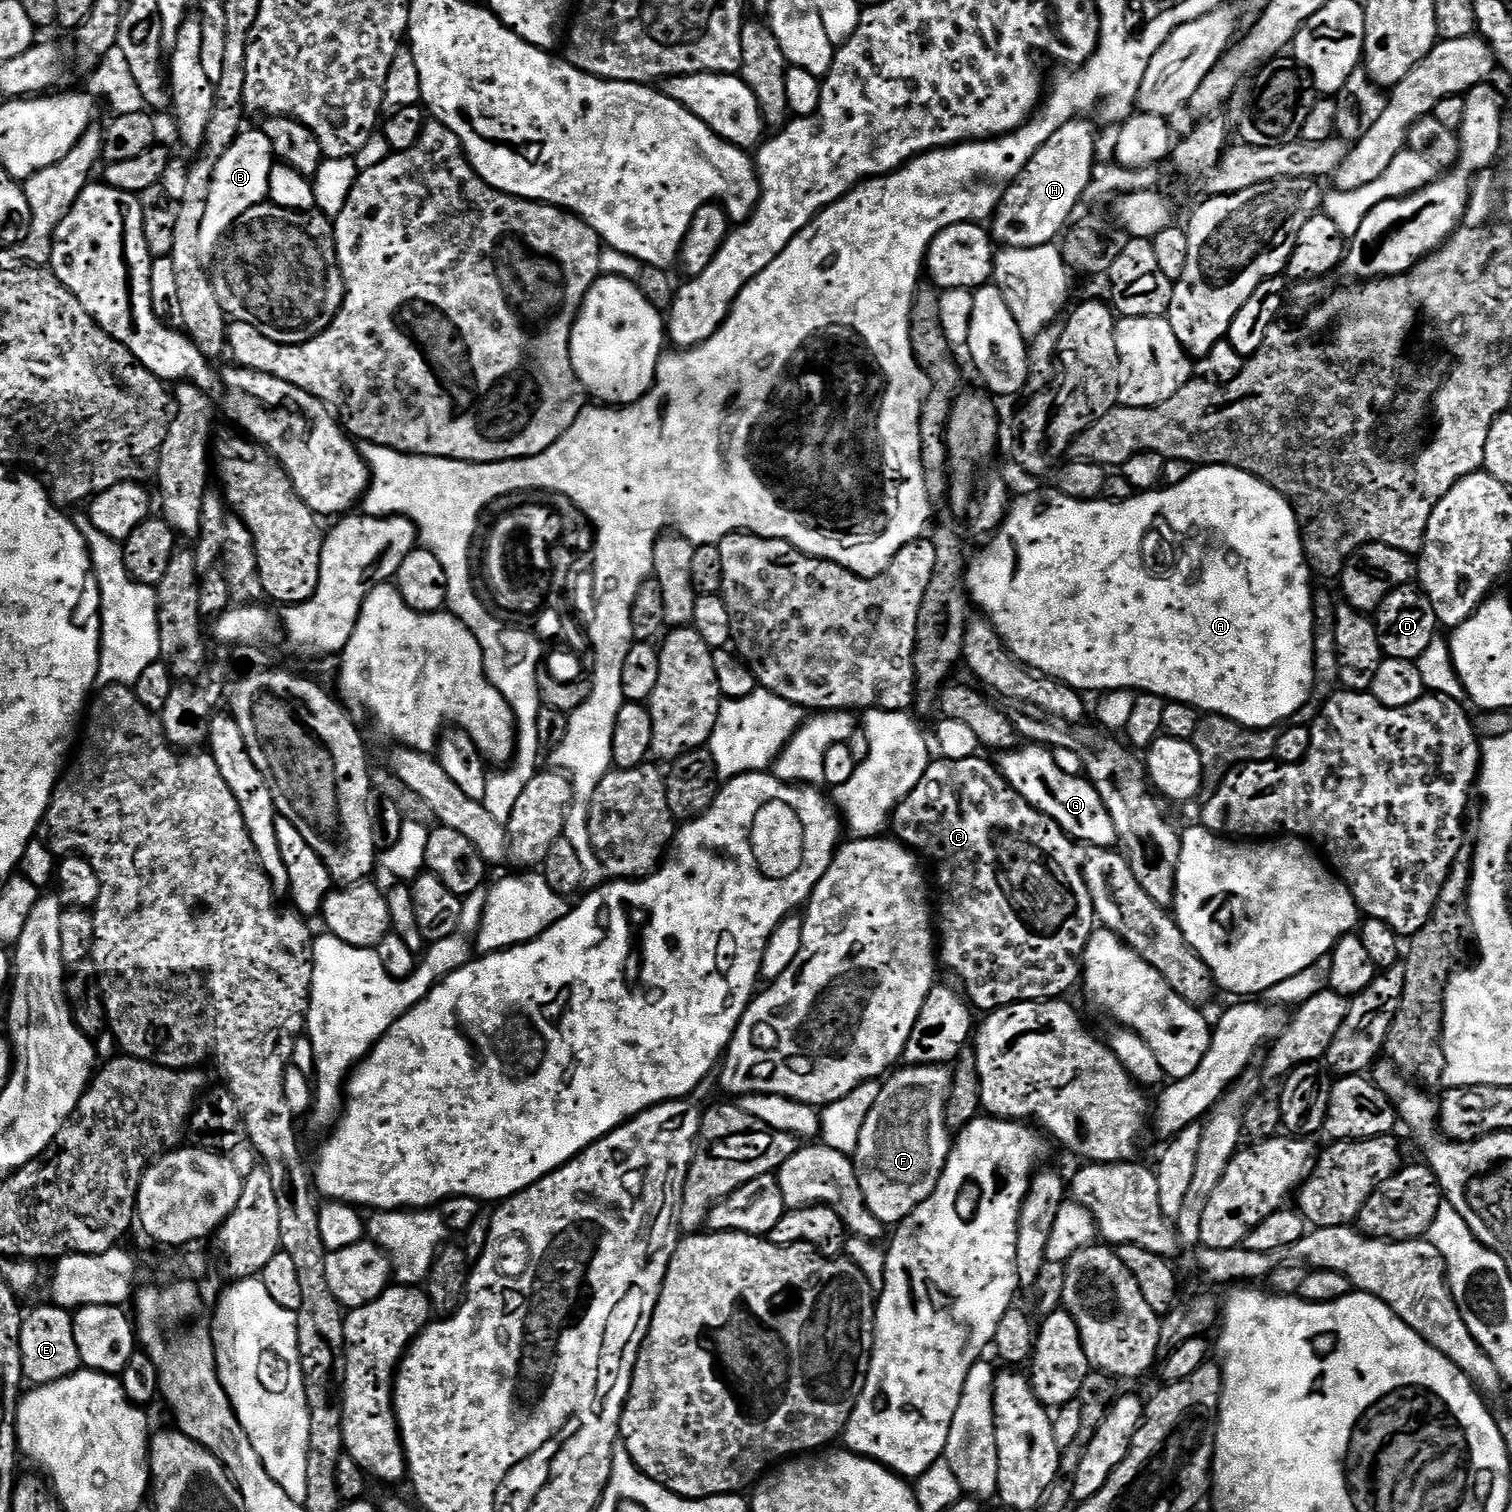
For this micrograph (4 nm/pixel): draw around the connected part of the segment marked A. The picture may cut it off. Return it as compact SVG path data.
M1210 464L1210 465L1207 465L1207 466L1200 466L1200 467L1197 467L1197 468L1196 468L1196 469L1195 469L1195 470L1193 470L1193 472L1192 472L1192 473L1191 473L1191 474L1190 474L1190 478L1186 478L1186 482L1182 482L1182 483L1181 483L1181 484L1174 484L1174 485L1171 485L1171 486L1164 486L1164 487L1161 487L1161 488L1160 488L1160 489L1159 489L1159 490L1151 490L1151 491L1141 491L1141 492L1140 492L1140 493L1139 493L1139 494L1134 494L1134 495L1132 495L1132 496L1131 496L1131 497L1130 497L1130 498L1129 498L1129 500L1127 500L1127 501L1126 501L1126 502L1122 502L1122 503L1121 503L1121 504L1115 504L1115 503L1114 503L1114 502L1110 502L1110 501L1109 501L1109 500L1105 500L1105 499L1103 499L1103 498L1101 498L1101 499L1098 499L1098 500L1075 500L1075 499L1074 499L1074 498L1070 498L1070 497L1069 497L1069 496L1067 496L1067 495L1066 495L1066 494L1062 494L1062 493L1061 493L1061 492L1058 492L1058 491L1055 491L1055 490L1049 490L1049 492L1028 492L1028 493L1026 493L1026 494L1025 494L1025 496L1020 496L1020 497L1018 497L1018 498L1017 498L1017 500L1016 500L1016 497L1015 497L1015 499L1013 499L1013 500L1012 500L1012 501L1011 501L1011 504L1010 504L1010 507L1009 507L1009 509L1008 509L1008 513L1007 513L1007 514L1005 514L1005 516L1004 516L1004 520L1003 520L1003 521L1002 521L1002 523L1000 523L1000 528L999 528L999 529L998 529L998 531L997 531L997 532L993 532L993 533L992 533L992 535L991 535L991 537L990 537L990 539L989 539L989 540L988 540L988 541L987 541L987 543L985 543L985 544L988 544L988 545L986 545L986 546L985 546L985 548L984 548L984 549L982 549L982 550L981 550L981 552L980 552L980 553L978 553L978 554L977 554L977 556L976 556L976 557L974 557L974 558L973 558L973 560L972 560L972 557L971 557L971 559L969 559L969 560L968 560L968 561L967 561L967 564L966 564L966 591L967 591L967 593L968 593L968 595L969 595L969 597L970 597L970 600L971 600L971 603L972 603L972 604L973 604L973 605L975 605L975 607L976 607L976 604L977 604L977 606L978 606L978 607L980 607L980 608L981 608L981 610L982 610L982 611L984 611L984 612L981 612L981 613L982 613L982 616L983 616L983 619L986 619L986 620L989 620L989 621L990 621L990 623L992 623L992 628L993 628L993 630L994 630L994 631L996 631L996 633L998 633L998 635L1000 635L1000 638L1001 638L1001 640L1002 640L1002 642L1003 642L1003 643L1004 643L1004 645L1005 645L1005 646L1007 646L1007 647L1008 647L1008 651L1009 651L1009 652L1011 652L1011 653L1012 653L1012 655L1013 655L1013 656L1015 656L1015 657L1016 657L1016 659L1017 659L1017 660L1019 660L1019 661L1020 661L1020 663L1021 663L1021 664L1023 664L1023 665L1024 665L1024 667L1026 667L1026 668L1031 668L1031 669L1032 669L1032 671L1033 671L1033 672L1035 672L1035 673L1037 673L1037 674L1039 674L1039 675L1042 675L1042 676L1052 676L1052 677L1053 677L1053 678L1055 678L1055 680L1061 680L1061 681L1062 681L1062 682L1066 682L1066 683L1067 683L1067 684L1068 684L1068 685L1069 685L1069 686L1070 686L1070 687L1072 687L1072 688L1075 688L1075 689L1076 689L1076 691L1077 691L1077 692L1079 692L1079 693L1081 693L1081 694L1089 694L1089 693L1088 693L1088 692L1096 692L1096 693L1095 693L1095 694L1103 694L1103 693L1106 693L1106 692L1113 692L1113 691L1114 691L1114 690L1118 690L1118 689L1119 689L1119 688L1131 688L1131 689L1133 689L1133 690L1139 690L1139 691L1140 691L1140 692L1149 692L1149 693L1150 693L1150 694L1158 694L1158 695L1159 695L1159 696L1162 696L1162 697L1164 697L1164 699L1165 699L1165 701L1168 701L1168 702L1175 702L1175 703L1178 703L1178 704L1189 704L1189 705L1190 705L1190 706L1194 706L1194 707L1195 707L1195 708L1196 708L1196 709L1198 709L1198 710L1199 710L1199 711L1200 711L1200 713L1201 713L1201 714L1211 714L1211 715L1214 715L1214 716L1224 716L1224 717L1226 717L1226 719L1232 719L1232 720L1233 720L1233 721L1234 721L1234 722L1236 722L1236 723L1238 723L1238 724L1240 724L1240 725L1242 725L1242 726L1243 726L1243 727L1246 727L1246 728L1254 728L1254 729L1271 729L1271 730L1272 730L1272 729L1275 729L1275 728L1276 728L1276 726L1275 726L1275 724L1280 724L1280 723L1281 723L1281 724L1280 724L1280 725L1283 725L1283 724L1284 724L1284 723L1285 723L1285 722L1288 722L1288 721L1284 721L1284 722L1283 722L1283 720L1288 720L1288 719L1290 719L1290 718L1291 718L1291 716L1292 716L1292 715L1294 715L1294 714L1295 714L1295 712L1300 712L1300 711L1302 711L1302 710L1303 710L1303 708L1304 708L1304 703L1306 703L1306 702L1307 702L1307 700L1308 700L1308 699L1310 699L1310 698L1311 698L1311 699L1313 699L1313 696L1314 696L1314 681L1315 681L1315 670L1314 670L1314 668L1313 668L1313 667L1312 667L1312 598L1313 598L1313 595L1314 595L1314 587L1313 587L1313 588L1312 588L1312 580L1313 580L1313 577L1312 577L1312 576L1311 576L1311 575L1310 575L1310 569L1309 569L1309 566L1308 566L1308 561L1307 561L1307 560L1305 560L1305 558L1304 558L1304 544L1303 544L1303 542L1302 542L1302 541L1301 541L1301 540L1300 540L1300 527L1299 527L1299 526L1298 526L1298 522L1297 522L1297 521L1296 521L1296 515L1295 515L1295 514L1294 514L1294 510L1293 510L1293 509L1292 509L1292 507L1291 507L1291 506L1290 506L1290 505L1288 505L1288 503L1287 503L1287 502L1286 502L1286 498L1282 498L1282 494L1281 494L1281 493L1280 493L1280 492L1276 492L1276 491L1275 491L1275 490L1273 490L1273 489L1272 489L1272 487L1270 487L1270 485L1269 485L1269 484L1267 484L1267 483L1266 483L1266 482L1262 482L1262 481L1261 481L1261 480L1259 480L1259 479L1258 479L1258 478L1254 478L1254 477L1253 477L1253 476L1252 476L1252 475L1250 475L1250 474L1249 474L1249 473L1248 473L1248 472L1243 472L1243 471L1242 471L1242 470L1238 470L1238 469L1237 469L1237 468L1231 468L1231 467L1230 467L1230 466L1218 466L1218 465L1217 465L1217 464Z

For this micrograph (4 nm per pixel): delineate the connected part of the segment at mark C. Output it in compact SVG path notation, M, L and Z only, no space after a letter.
M977 754L961 760L946 760L936 758L931 761L929 768L922 775L922 780L910 790L910 794L895 808L890 819L890 832L905 848L912 849L925 861L936 863L936 884L940 887L940 914L938 910L938 956L944 964L960 979L959 987L969 1005L981 1013L987 1014L1005 1008L1011 1004L1019 1004L1021 1000L1054 1000L1063 997L1072 987L1077 987L1082 976L1084 951L1090 942L1093 932L1098 927L1094 902L1090 898L1090 890L1084 881L1084 870L1081 857L1076 857L1077 845L1073 837L1058 826L1046 814L1042 814L1018 790L1014 790L1006 782L995 763L983 760L983 755Z

